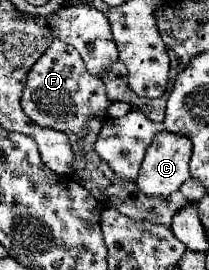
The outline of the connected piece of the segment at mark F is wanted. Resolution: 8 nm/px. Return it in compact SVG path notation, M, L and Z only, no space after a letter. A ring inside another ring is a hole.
M52 41L46 53L34 63L34 67L28 73L28 83L22 95L22 111L36 125L64 131L70 137L70 143L74 149L74 165L72 165L70 177L82 183L84 189L88 189L90 195L102 207L114 207L116 211L124 213L134 221L150 221L150 223L172 227L172 217L190 203L186 201L186 197L182 197L182 193L174 193L168 199L146 197L144 193L140 193L136 183L118 179L110 169L110 165L96 155L94 141L106 121L104 109L108 107L108 103L110 101L104 93L102 79L90 75L88 69L84 67L80 53L72 45L62 41Z

